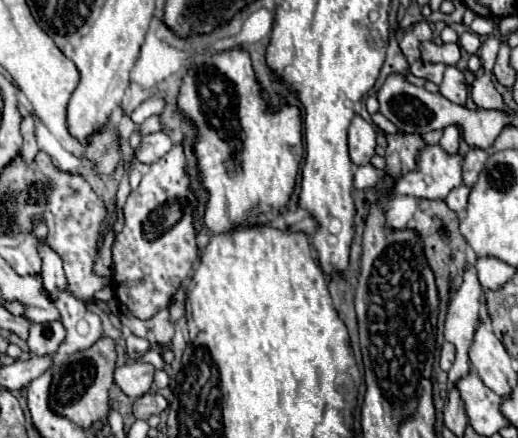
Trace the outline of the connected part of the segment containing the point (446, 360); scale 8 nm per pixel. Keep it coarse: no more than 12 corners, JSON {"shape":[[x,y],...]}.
{"shape":[[445,343],[439,359],[441,369],[449,371],[455,361],[455,347]]}

